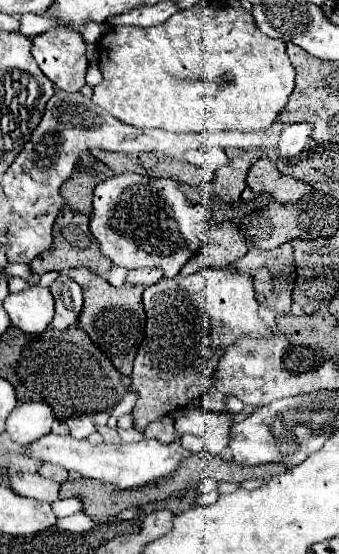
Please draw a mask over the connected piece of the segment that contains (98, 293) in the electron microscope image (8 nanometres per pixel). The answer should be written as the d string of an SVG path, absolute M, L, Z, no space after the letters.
M72 268L68 276L74 278L84 292L84 308L82 308L78 326L92 338L92 342L98 348L102 348L102 352L106 352L106 356L124 376L130 376L132 362L144 338L144 308L142 308L144 286L122 284L120 288L116 288L108 284L102 276L90 272L88 268Z

